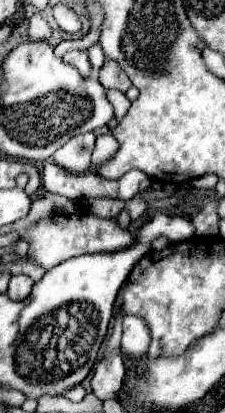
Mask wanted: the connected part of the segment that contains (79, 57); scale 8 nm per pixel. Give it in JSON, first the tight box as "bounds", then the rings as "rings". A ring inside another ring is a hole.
{"bounds":[63,51,91,77],"rings":[[[69,51],[69,53],[65,53],[63,61],[69,63],[69,65],[73,65],[73,67],[77,67],[81,75],[85,75],[85,77],[91,75],[91,63],[89,63],[85,51]]]}

